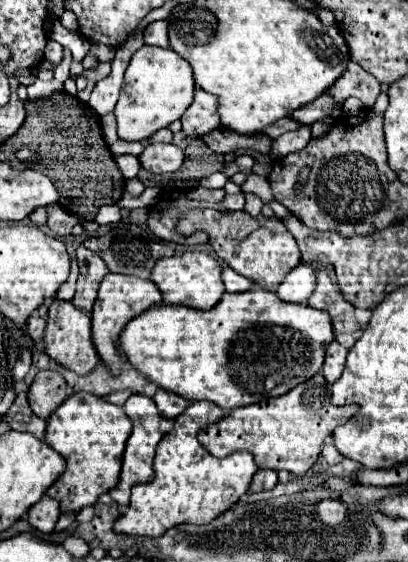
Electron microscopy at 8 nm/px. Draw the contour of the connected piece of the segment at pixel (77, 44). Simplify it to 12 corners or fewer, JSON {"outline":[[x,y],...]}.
{"outline":[[49,18],[49,39],[83,61],[89,41],[78,31],[69,31],[56,18]]}

